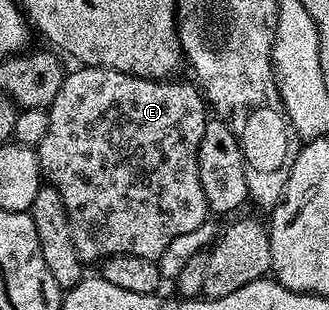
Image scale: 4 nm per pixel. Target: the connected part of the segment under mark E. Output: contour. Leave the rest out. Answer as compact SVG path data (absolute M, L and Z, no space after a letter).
M81 65L80 70L69 69L64 76L62 88L58 88L58 96L54 96L52 105L47 107L48 127L46 136L42 136L38 147L40 173L62 196L62 204L66 204L66 216L70 220L70 236L74 240L74 248L78 248L78 256L85 264L99 263L106 258L119 254L138 256L159 260L162 252L170 245L170 240L183 236L186 232L194 232L198 224L209 217L206 196L202 196L202 180L198 180L198 144L202 144L204 125L210 121L210 110L206 99L191 81L161 80L158 78L139 78L126 72L111 70L105 66Z

